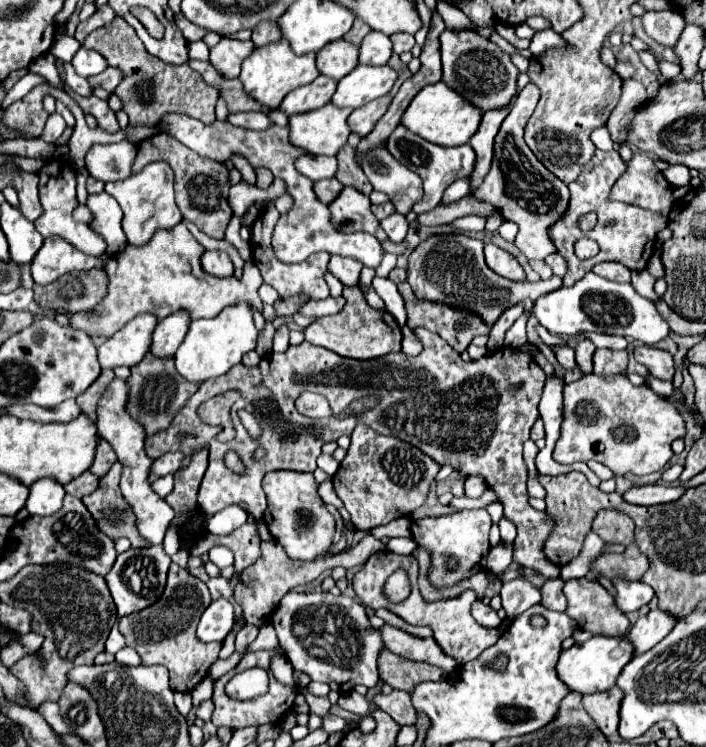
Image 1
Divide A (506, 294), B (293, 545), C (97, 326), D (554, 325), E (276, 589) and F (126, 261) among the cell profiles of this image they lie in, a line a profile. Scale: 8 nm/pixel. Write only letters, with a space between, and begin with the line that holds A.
A
B
C F
D
E

